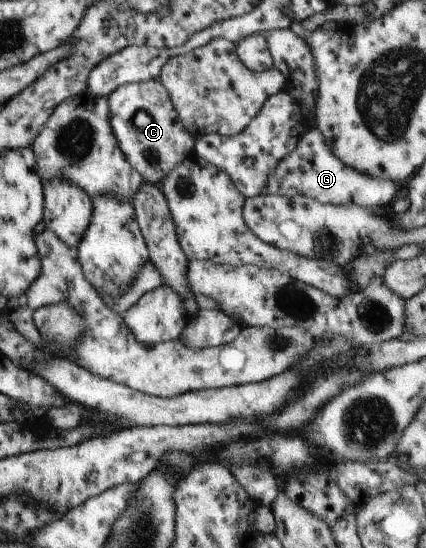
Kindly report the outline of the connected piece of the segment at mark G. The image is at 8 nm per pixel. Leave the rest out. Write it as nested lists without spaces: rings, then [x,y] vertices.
[[[314,126],[301,136],[295,150],[292,150],[290,154],[286,154],[286,156],[278,162],[278,166],[268,174],[266,186],[262,188],[262,194],[285,196],[297,196],[300,194],[302,197],[330,205],[356,204],[357,206],[370,208],[372,210],[386,210],[393,201],[393,198],[402,193],[399,190],[401,187],[402,186],[396,184],[396,182],[390,182],[390,180],[384,180],[384,178],[374,178],[374,176],[370,176],[370,174],[362,174],[362,172],[352,170],[350,166],[344,166],[344,164],[340,162],[340,158],[336,158],[336,154],[332,154],[330,144],[324,142],[324,136],[322,136],[318,128]]]

